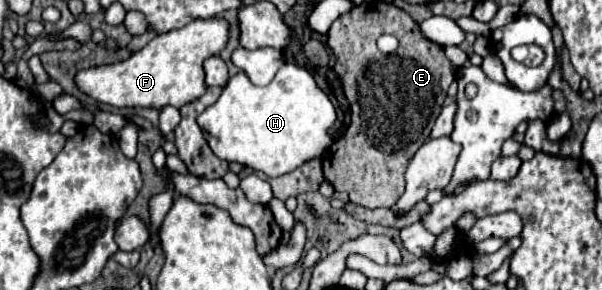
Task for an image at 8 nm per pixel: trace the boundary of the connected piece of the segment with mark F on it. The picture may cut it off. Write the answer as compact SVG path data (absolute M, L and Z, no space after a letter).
M197 18L179 30L155 36L143 50L131 54L127 60L109 66L81 70L75 76L77 86L91 98L117 106L117 108L181 108L207 90L203 62L217 56L229 40L231 24L225 18Z

